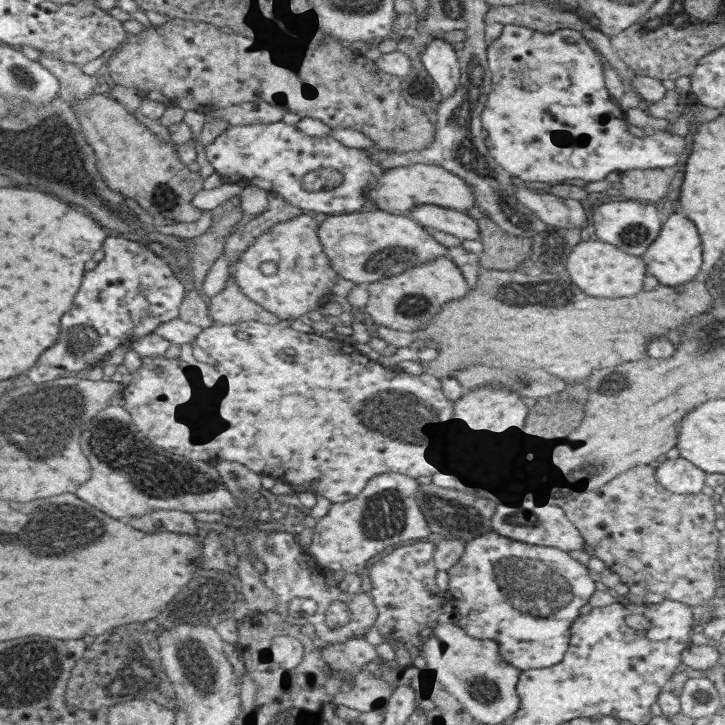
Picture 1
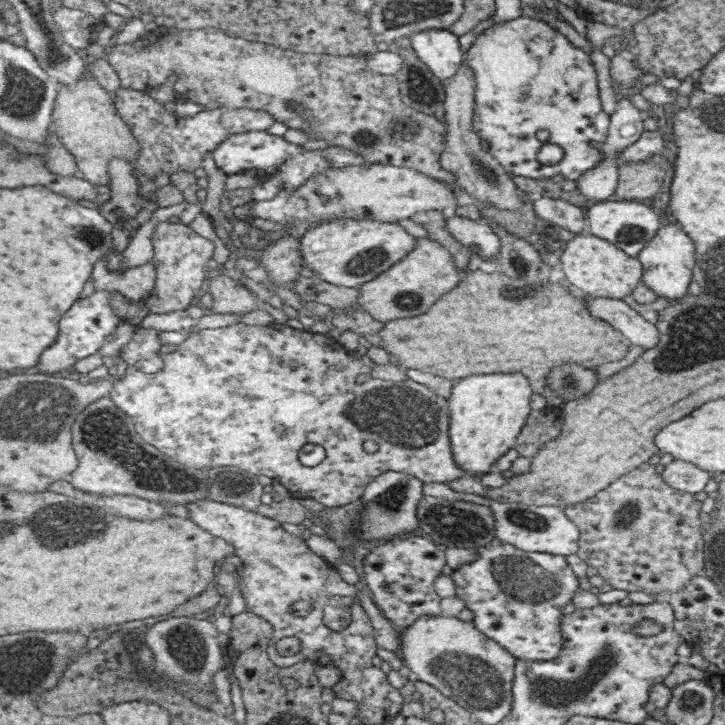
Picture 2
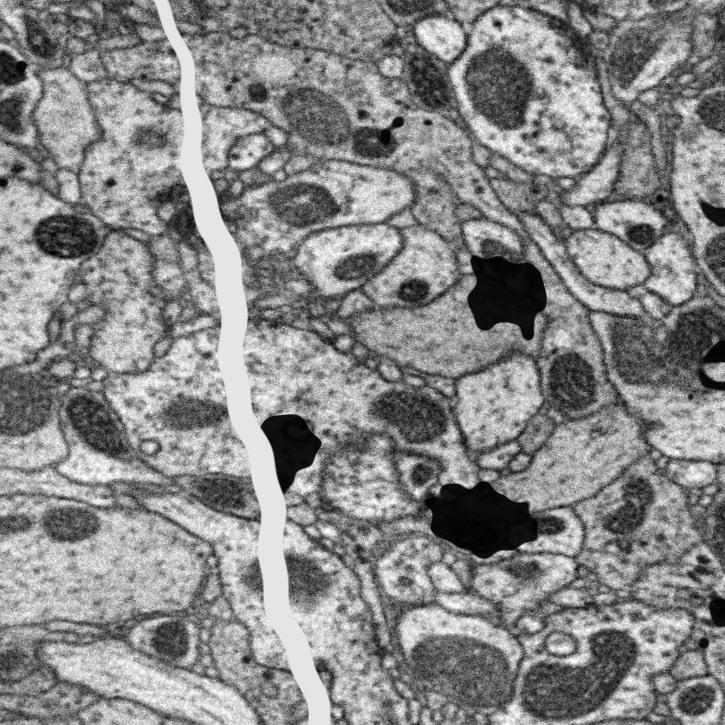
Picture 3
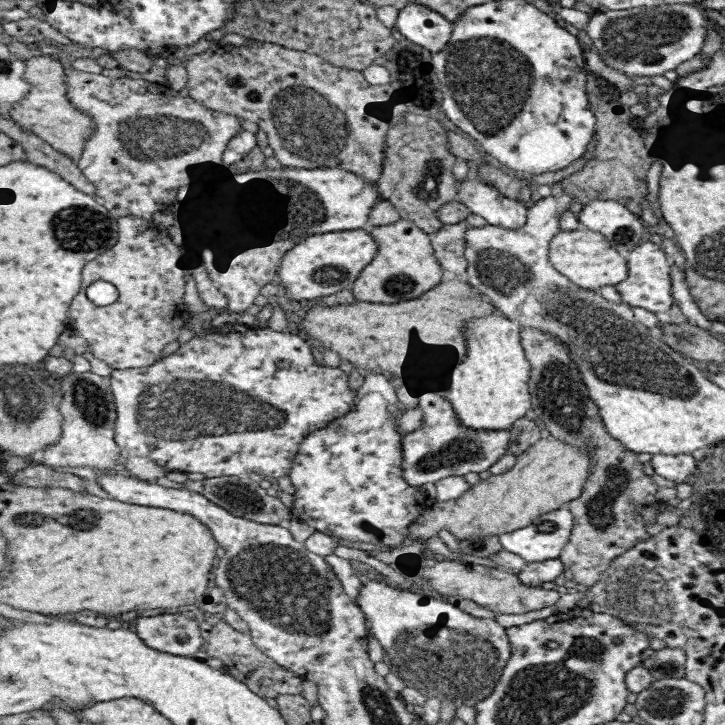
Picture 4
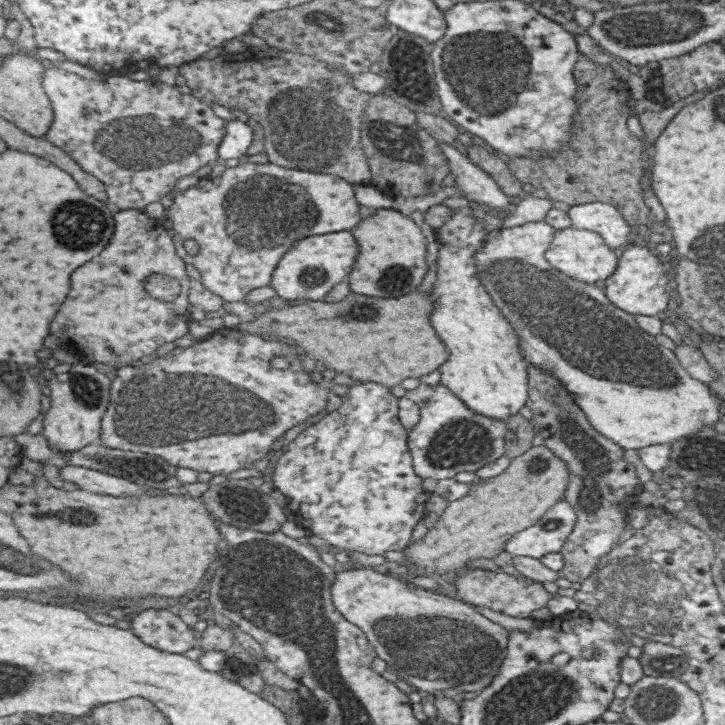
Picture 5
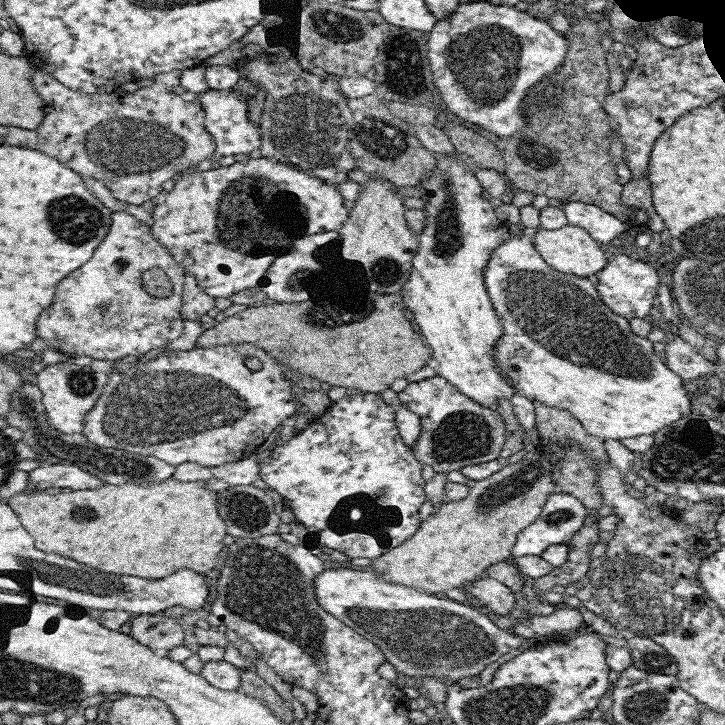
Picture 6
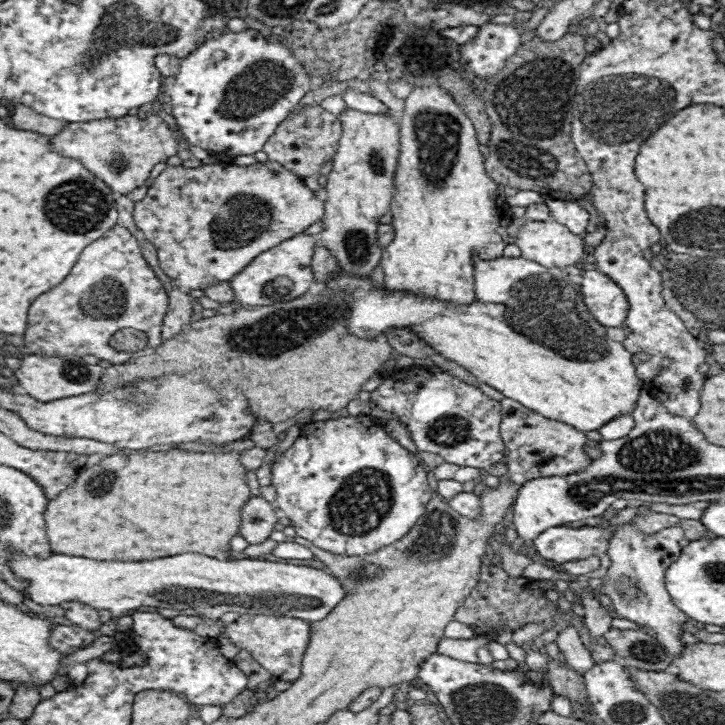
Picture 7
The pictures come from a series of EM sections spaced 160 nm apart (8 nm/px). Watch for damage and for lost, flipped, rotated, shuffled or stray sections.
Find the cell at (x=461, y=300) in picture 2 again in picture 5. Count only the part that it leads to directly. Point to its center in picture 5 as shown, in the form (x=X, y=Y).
(x=383, y=341)

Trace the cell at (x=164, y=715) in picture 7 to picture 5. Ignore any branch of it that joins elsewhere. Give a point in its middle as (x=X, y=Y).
(x=135, y=724)

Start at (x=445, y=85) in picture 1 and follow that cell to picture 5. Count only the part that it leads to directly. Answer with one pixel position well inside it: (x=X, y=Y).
(x=411, y=11)

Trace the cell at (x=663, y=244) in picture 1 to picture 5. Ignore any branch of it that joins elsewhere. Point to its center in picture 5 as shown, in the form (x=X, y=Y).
(x=639, y=286)

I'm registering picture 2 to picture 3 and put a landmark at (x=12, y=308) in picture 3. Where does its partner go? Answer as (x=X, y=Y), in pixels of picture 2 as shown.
(x=28, y=304)

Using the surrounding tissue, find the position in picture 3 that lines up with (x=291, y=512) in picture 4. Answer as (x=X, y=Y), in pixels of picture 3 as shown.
(x=303, y=509)

